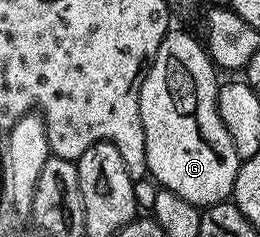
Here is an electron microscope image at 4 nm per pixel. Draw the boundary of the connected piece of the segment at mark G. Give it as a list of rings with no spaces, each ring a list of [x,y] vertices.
[[[170,30],[160,42],[139,92],[140,118],[146,139],[145,171],[151,172],[149,175],[155,185],[165,191],[180,194],[180,198],[192,202],[199,210],[205,210],[212,204],[224,203],[233,197],[240,163],[236,146],[232,146],[232,138],[228,130],[224,130],[224,122],[218,113],[220,79],[217,74],[216,65],[199,37],[197,40],[186,32]]]

